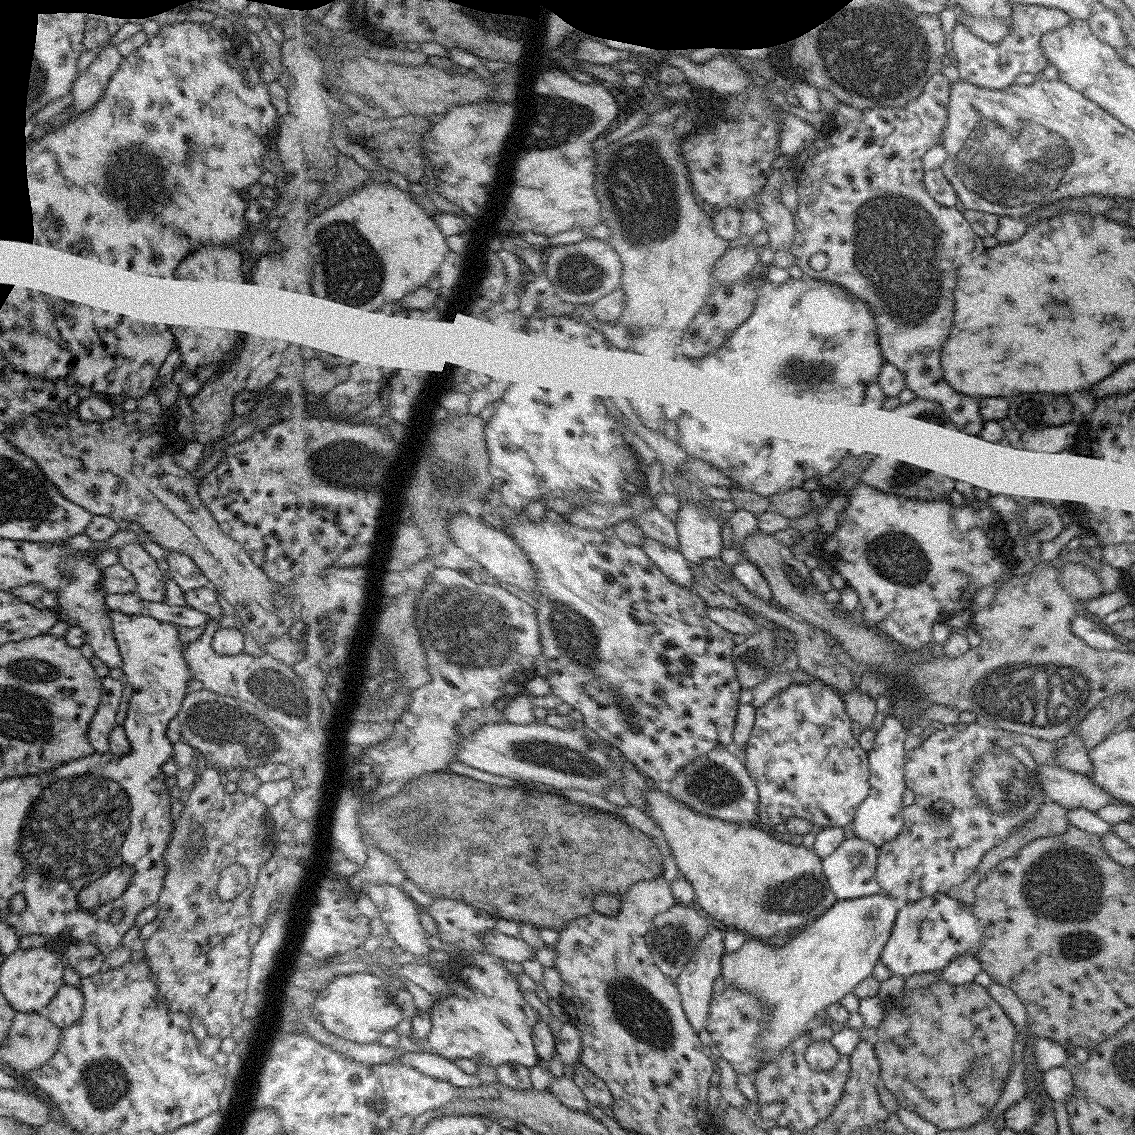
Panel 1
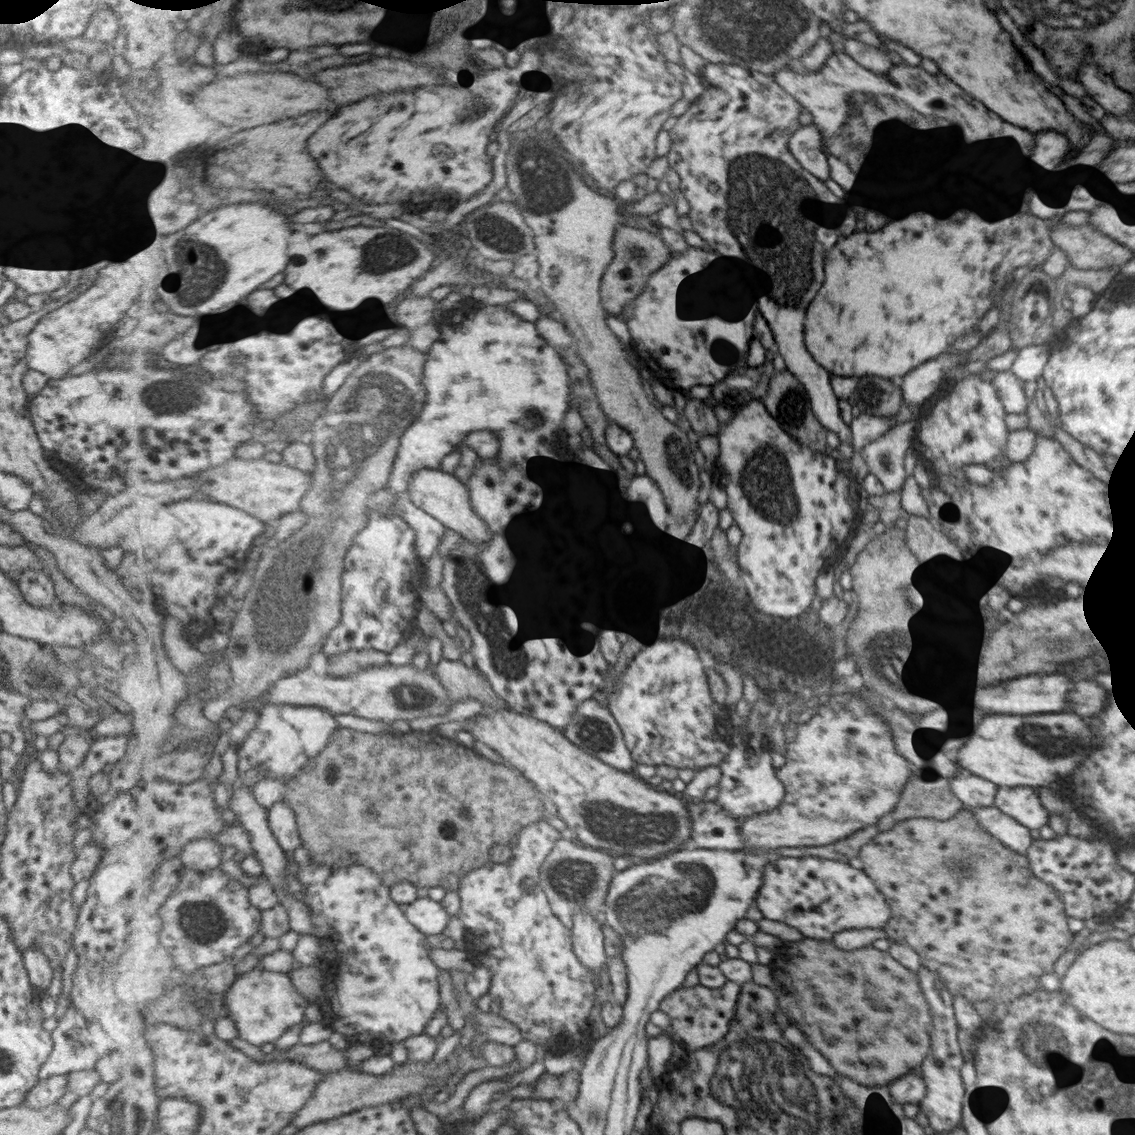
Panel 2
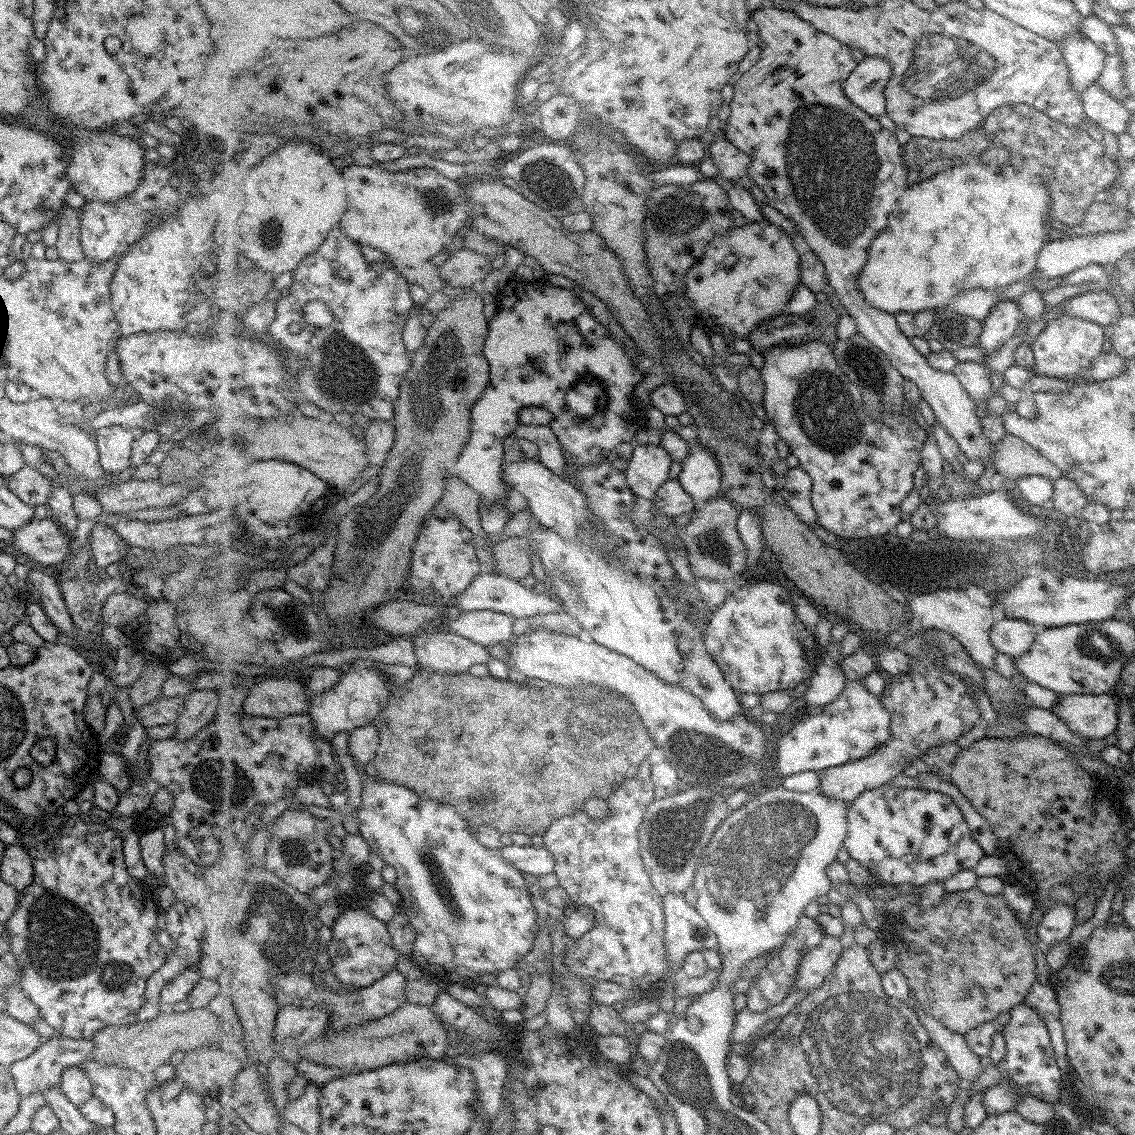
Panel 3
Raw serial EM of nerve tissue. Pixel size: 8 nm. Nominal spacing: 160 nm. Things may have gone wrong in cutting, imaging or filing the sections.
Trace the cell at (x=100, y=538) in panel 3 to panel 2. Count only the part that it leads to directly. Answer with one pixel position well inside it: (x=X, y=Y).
(x=36, y=588)

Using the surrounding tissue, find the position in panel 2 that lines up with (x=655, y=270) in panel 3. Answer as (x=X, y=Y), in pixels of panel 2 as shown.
(x=607, y=307)

